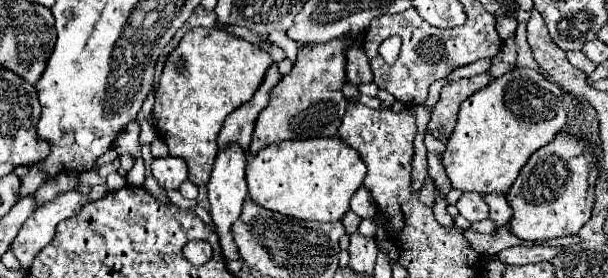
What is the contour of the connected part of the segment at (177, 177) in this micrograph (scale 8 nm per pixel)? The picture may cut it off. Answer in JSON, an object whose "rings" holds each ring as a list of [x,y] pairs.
{"rings":[[[158,157],[152,161],[152,175],[164,189],[178,189],[188,177],[188,167],[180,157]]]}

